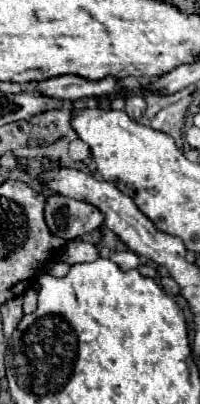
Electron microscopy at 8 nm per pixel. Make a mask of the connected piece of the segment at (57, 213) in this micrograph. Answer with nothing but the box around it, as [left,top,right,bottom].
[45,195,103,241]

